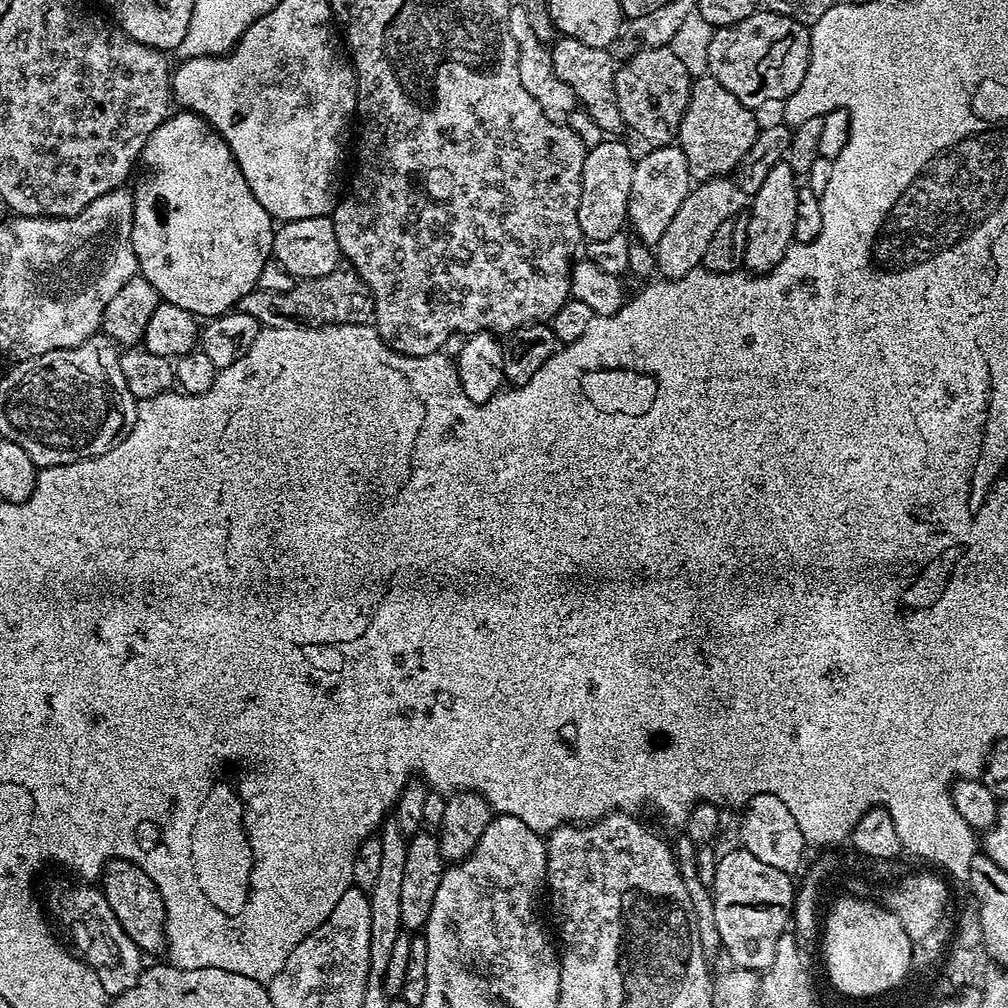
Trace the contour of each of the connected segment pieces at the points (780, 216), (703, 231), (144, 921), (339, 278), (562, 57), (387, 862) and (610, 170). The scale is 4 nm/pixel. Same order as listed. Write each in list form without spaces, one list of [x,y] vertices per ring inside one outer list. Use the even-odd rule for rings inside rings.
[[[781,162],[770,170],[769,176],[762,181],[758,194],[751,197],[752,212],[748,216],[748,241],[744,255],[744,268],[749,273],[760,274],[774,270],[794,243],[794,217],[798,214],[798,177],[787,162]]]
[[[728,178],[705,180],[693,187],[682,206],[678,206],[678,214],[674,214],[670,226],[666,226],[666,234],[662,234],[660,241],[654,245],[661,277],[680,280],[703,265],[706,246],[710,246],[710,238],[714,238],[714,230],[718,230],[726,218],[737,215],[736,196],[738,189]]]
[[[113,858],[104,865],[102,873],[102,891],[106,902],[110,902],[110,910],[114,910],[114,918],[126,930],[141,950],[141,953],[156,956],[165,951],[166,941],[164,938],[164,903],[158,886],[137,864],[131,860]]]
[[[341,266],[322,278],[302,280],[288,292],[274,294],[253,290],[237,302],[235,311],[250,314],[261,328],[366,324],[373,319],[374,298],[360,275],[350,266]]]
[[[560,36],[551,45],[554,74],[570,86],[576,95],[576,103],[588,113],[590,119],[596,123],[604,134],[620,134],[625,131],[626,125],[622,114],[618,110],[616,97],[616,70],[617,61],[612,61],[612,52],[607,48],[586,46],[586,42],[578,42],[569,36]]]
[[[394,818],[384,821],[376,838],[382,846],[381,865],[376,882],[368,891],[370,902],[370,970],[367,980],[376,980],[376,984],[384,984],[387,963],[394,943],[402,934],[401,910],[399,895],[402,894],[403,867],[406,864],[407,837],[401,834],[401,828]]]
[[[604,138],[600,144],[587,149],[582,166],[582,194],[578,202],[578,226],[581,237],[591,242],[614,238],[628,224],[630,181],[634,179],[634,155],[620,138]]]

